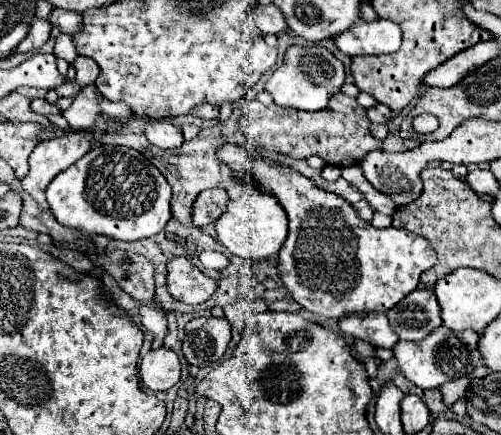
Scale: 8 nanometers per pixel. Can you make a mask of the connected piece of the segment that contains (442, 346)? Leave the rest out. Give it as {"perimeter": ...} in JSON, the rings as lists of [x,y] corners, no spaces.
{"perimeter":[[[437,328],[437,330],[433,330],[433,334],[429,334],[421,342],[399,340],[393,346],[393,354],[399,362],[399,368],[407,376],[407,380],[411,380],[415,386],[419,386],[423,390],[431,390],[431,388],[443,386],[445,382],[467,376],[475,370],[475,366],[483,364],[481,352],[477,348],[477,340],[479,340],[479,336],[473,330],[453,332],[449,328]]]}

